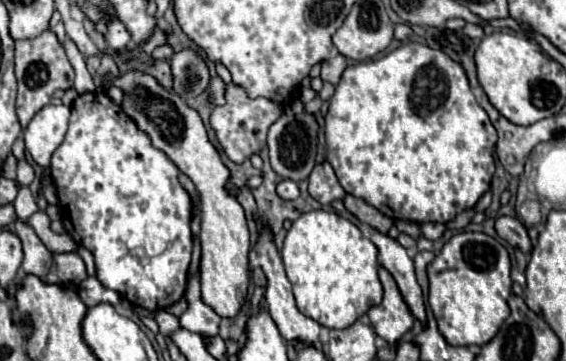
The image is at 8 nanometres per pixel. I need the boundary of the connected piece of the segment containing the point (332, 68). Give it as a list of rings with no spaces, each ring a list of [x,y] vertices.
[[[334,55],[334,57],[322,61],[320,77],[322,77],[322,81],[330,81],[336,85],[340,81],[344,69],[346,69],[346,59],[342,55]]]

